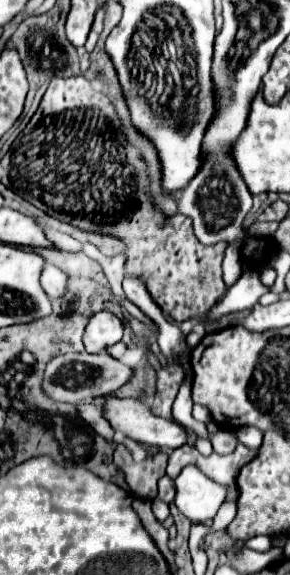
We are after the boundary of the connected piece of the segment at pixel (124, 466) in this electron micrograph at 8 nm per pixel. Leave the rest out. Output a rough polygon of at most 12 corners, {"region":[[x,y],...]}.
{"region":[[125,444],[115,464],[125,472],[131,494],[157,498],[167,452],[135,462]]}

